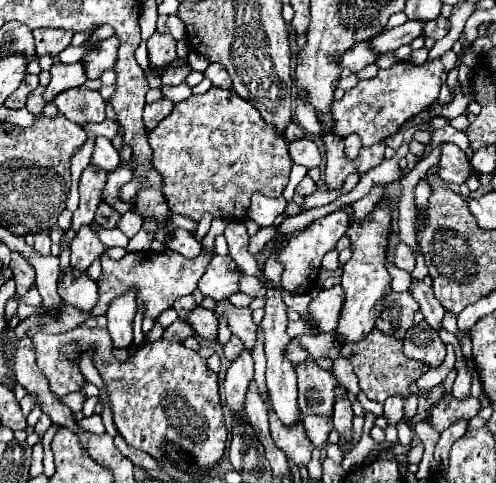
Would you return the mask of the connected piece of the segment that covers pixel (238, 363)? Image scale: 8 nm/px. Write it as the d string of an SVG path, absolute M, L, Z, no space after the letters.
M241 351L241 355L231 363L227 369L225 381L223 381L223 391L225 391L225 401L231 413L243 411L245 407L245 393L249 387L249 381L253 379L253 359L249 351Z

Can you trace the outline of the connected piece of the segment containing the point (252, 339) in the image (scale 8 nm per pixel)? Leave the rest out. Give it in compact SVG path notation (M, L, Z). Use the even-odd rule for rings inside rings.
M219 301L217 307L215 307L215 315L221 315L223 311L227 313L231 333L237 335L245 343L245 349L253 351L253 347L257 343L257 337L255 337L257 325L253 323L253 317L251 317L253 311L249 307L243 307L243 309L229 307L229 301Z

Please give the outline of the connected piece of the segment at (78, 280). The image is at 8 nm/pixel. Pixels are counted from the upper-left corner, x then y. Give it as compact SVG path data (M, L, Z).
M67 267L59 283L59 295L63 301L77 305L81 311L91 311L91 307L97 303L97 283L85 273L73 277L71 267Z

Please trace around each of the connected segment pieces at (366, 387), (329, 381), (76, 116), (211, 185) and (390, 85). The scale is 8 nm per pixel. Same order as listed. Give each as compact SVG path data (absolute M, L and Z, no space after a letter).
M373 329L361 343L353 343L351 347L343 347L341 355L353 363L355 375L359 379L359 387L363 389L363 393L371 401L377 401L377 403L383 403L391 395L399 395L401 399L407 399L411 395L409 387L429 369L425 363L407 359L401 351L401 341L381 333L377 329Z
M315 363L295 367L299 387L299 407L303 415L329 415L335 403L335 377Z
M75 87L63 91L53 101L57 109L73 123L101 123L105 119L105 99L99 91L91 91L87 87Z
M211 87L205 95L193 95L187 101L177 103L171 115L147 133L147 139L153 151L151 163L163 179L161 191L169 209L191 217L193 221L199 221L203 213L211 213L213 217L241 223L247 217L251 195L255 191L261 191L267 197L279 197L283 193L293 165L285 139L277 135L273 127L261 119L259 111L233 89Z
M441 59L423 65L399 61L391 69L379 71L375 79L359 81L357 87L345 91L345 97L341 101L333 103L333 133L339 137L357 133L363 141L363 147L385 141L387 137L397 133L405 121L419 115L439 97L441 73L443 73Z

